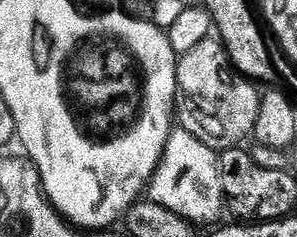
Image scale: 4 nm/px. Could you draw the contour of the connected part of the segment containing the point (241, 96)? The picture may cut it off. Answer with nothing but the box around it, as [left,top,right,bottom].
[175,39,261,151]

